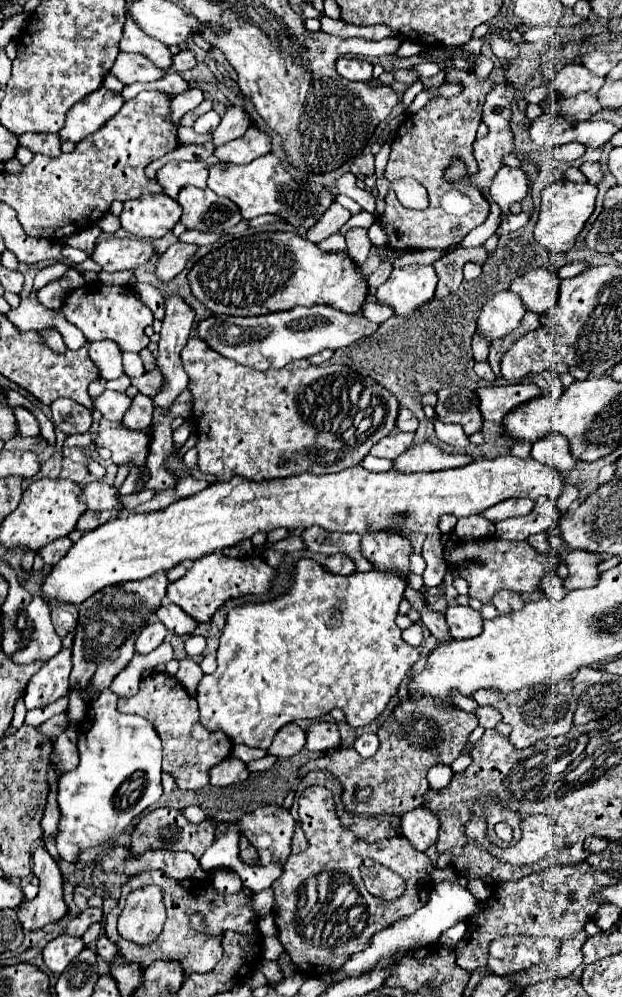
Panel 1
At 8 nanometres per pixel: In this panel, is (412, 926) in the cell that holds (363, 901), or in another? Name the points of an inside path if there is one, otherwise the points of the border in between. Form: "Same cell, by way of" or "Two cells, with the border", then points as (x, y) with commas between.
Two cells, with the border (372, 937), (375, 936), (375, 933), (381, 932), (383, 929), (395, 924), (395, 921), (413, 916), (427, 903)

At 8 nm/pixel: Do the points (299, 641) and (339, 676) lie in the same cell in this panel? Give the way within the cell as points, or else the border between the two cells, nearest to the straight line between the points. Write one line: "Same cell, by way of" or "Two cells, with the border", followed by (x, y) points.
Same cell, by way of (322, 657)

